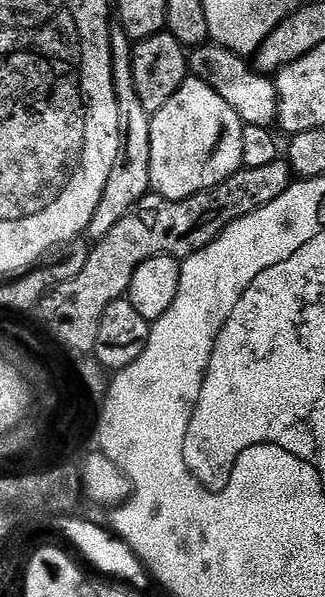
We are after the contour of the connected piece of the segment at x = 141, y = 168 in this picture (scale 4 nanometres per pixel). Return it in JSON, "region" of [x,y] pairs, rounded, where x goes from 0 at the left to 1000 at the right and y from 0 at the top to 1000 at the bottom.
{"region":[[[360,37],[338,42],[338,89],[345,90],[345,131],[357,151],[357,178],[369,191],[369,251],[357,265],[357,278],[345,278],[345,291],[332,291],[332,312],[320,312],[308,345],[295,345],[295,358],[283,358],[271,395],[280,395],[280,404],[289,405],[320,399],[465,320],[465,189],[443,184],[431,171],[431,157],[418,157],[418,131],[406,131],[406,90],[412,89],[406,69],[388,62],[388,54]]]}

